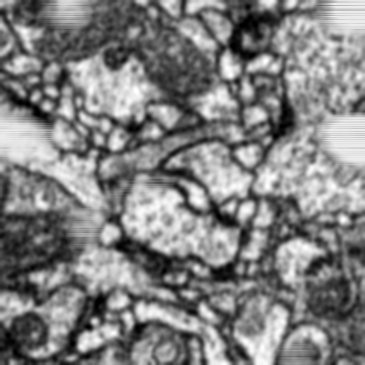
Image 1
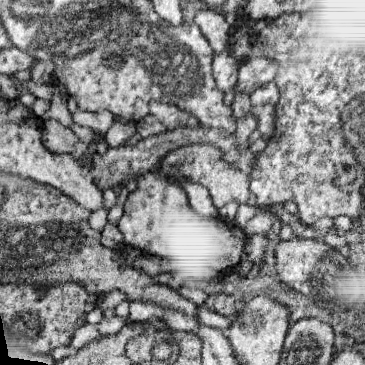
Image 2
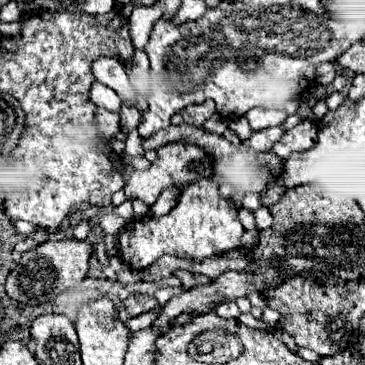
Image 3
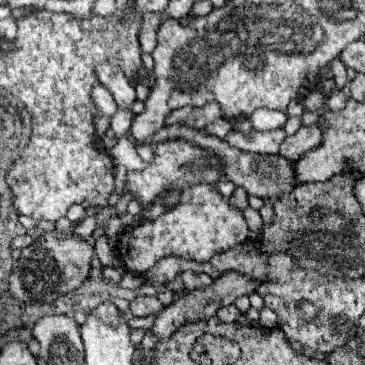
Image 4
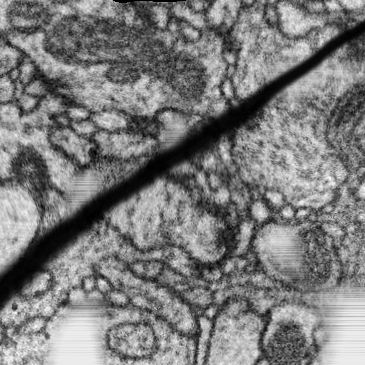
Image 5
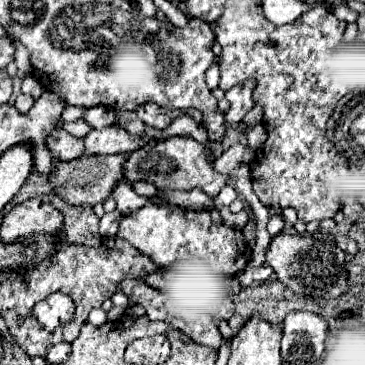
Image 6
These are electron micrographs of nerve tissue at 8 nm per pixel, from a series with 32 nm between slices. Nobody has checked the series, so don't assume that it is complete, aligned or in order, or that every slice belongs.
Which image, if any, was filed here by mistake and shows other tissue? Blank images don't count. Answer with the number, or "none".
none

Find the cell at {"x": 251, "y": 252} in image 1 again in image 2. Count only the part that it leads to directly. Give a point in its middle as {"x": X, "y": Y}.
{"x": 255, "y": 249}

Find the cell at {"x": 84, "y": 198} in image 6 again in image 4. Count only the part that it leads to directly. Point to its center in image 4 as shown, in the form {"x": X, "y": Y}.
{"x": 269, "y": 177}

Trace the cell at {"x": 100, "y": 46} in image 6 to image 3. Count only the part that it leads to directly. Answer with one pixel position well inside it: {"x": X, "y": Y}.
{"x": 257, "y": 52}

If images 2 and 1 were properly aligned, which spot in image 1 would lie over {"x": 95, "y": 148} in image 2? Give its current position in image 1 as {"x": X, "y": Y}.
{"x": 96, "y": 150}

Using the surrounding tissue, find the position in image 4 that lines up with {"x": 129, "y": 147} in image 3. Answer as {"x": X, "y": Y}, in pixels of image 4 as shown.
{"x": 119, "y": 145}

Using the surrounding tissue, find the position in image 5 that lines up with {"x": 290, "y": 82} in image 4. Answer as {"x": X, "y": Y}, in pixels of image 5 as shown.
{"x": 82, "y": 87}

